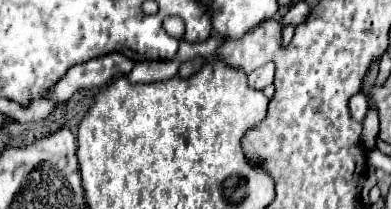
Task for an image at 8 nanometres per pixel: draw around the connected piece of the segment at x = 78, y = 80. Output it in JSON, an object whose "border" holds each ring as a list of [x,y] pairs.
{"border":[[[108,53],[96,59],[90,59],[86,63],[78,63],[70,67],[70,71],[48,89],[44,95],[46,101],[58,103],[68,101],[78,89],[100,89],[108,81],[120,75],[128,75],[134,67],[134,61],[124,57],[122,53]]]}

